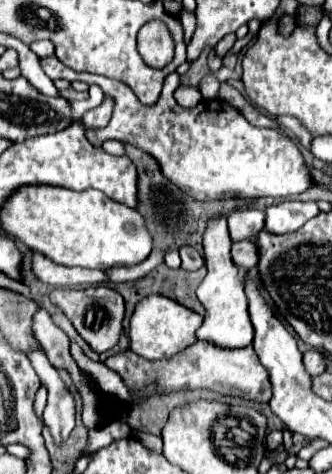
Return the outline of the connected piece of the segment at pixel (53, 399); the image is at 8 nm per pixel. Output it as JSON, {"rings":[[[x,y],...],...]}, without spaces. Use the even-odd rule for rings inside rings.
{"rings":[[[40,345],[28,349],[28,359],[48,391],[48,405],[44,409],[44,425],[52,431],[54,441],[60,445],[66,441],[66,437],[74,429],[74,421],[76,421],[74,395],[68,391],[68,387],[58,375],[58,369],[48,361],[46,351]]]}

